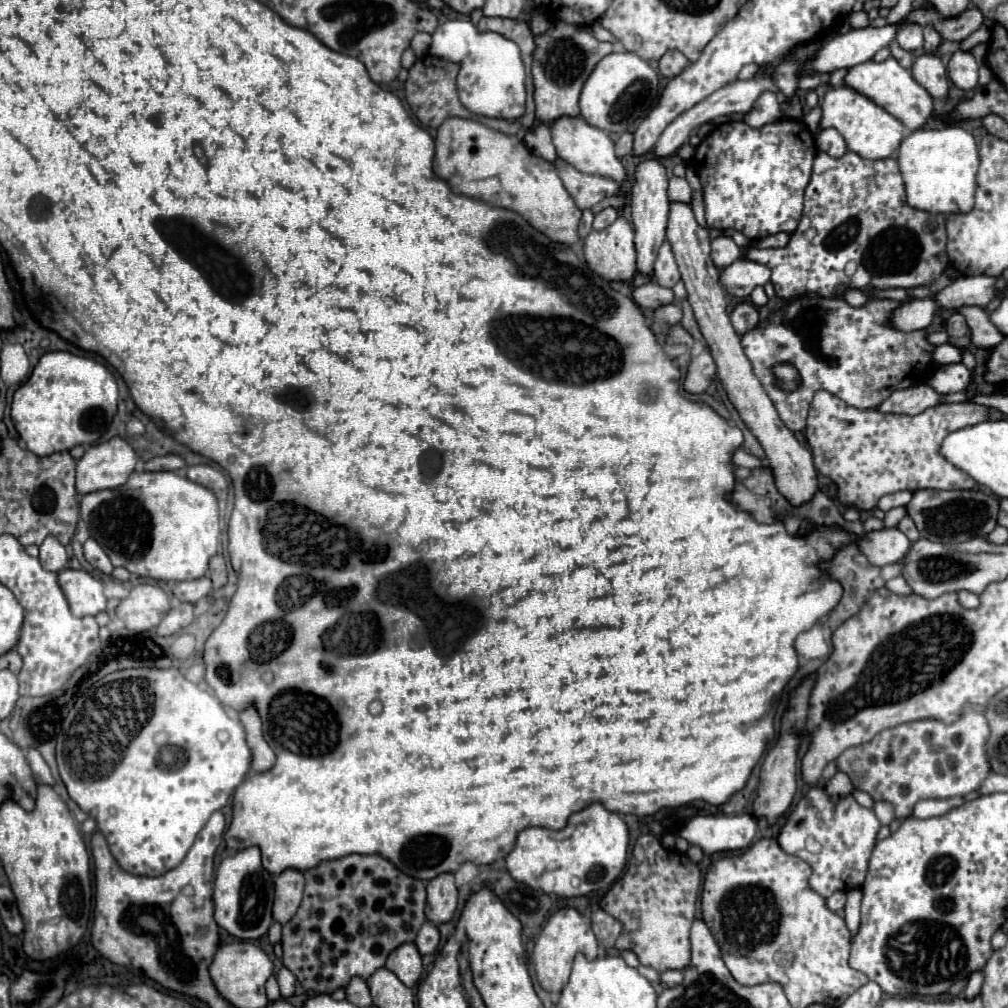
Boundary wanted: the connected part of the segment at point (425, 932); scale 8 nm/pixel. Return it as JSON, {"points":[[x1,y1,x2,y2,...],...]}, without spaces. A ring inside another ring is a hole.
{"points":[[425,922,417,934,417,940,415,940,415,946,419,950,421,956,425,954,433,954,439,946,439,930,435,928,435,924,431,922]]}

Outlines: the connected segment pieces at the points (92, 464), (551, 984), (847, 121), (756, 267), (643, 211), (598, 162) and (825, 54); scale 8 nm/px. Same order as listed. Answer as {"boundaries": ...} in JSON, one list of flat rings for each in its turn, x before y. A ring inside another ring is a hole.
{"boundaries":[[[111,438,91,446,77,460,77,492,89,494,105,488,117,488,127,482,135,470,137,454,123,438]],[[563,908,559,912,555,912,535,942,533,966,535,966,537,982,547,992,561,992,569,980,569,972,571,972,571,964,573,964,575,954,581,952,581,954,585,954,587,960,595,960,597,950,599,950,599,944,597,944,593,930,591,930,591,924,575,908]],[[849,86,829,88,823,98,821,108,823,108,821,128,829,128,829,126,837,128,839,134,845,138,847,148,851,152,859,154,861,158,881,160,881,158,895,156,895,152,905,136,905,128,895,116,891,116,881,106,877,106,873,100,869,100,867,96,859,94,857,90,853,90]],[[735,260,721,274,721,286,735,298,747,298,755,286,765,286,771,278,771,270,751,260]],[[647,158,635,168,635,184,631,188,631,220,635,226,635,248,637,248,637,270,641,274,653,276,653,262,657,258,659,246,665,242,665,228,667,228,667,170,659,158]],[[565,116,565,118,555,120,551,124,551,136,553,136,553,144,557,148,557,156,563,158,565,162,569,162,571,166,575,166,579,172,611,178,615,182,625,182,627,180,627,170,625,170,623,162,617,158,615,144,609,138,609,134,591,126,591,124,587,124,581,116,577,116,577,118,567,118]],[[901,26,883,28,859,28,845,34,835,34,813,56,811,64,805,64,807,72,835,72,839,68,851,68,873,58,873,54,891,44]]]}

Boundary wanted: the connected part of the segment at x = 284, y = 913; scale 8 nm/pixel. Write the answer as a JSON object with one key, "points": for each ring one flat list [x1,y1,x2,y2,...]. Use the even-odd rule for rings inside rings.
{"points":[[285,870,287,874,275,876,275,904,273,904,273,918,279,924,287,924,295,910,299,908,305,878,299,870]]}

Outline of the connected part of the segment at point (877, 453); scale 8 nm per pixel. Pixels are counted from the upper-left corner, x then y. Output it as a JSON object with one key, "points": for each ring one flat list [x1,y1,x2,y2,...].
{"points":[[821,390,811,402,805,434,815,468,837,484,839,500,845,506,873,510,881,496,899,490,977,490,979,484,971,476,939,456,939,444,949,432,985,420,987,410,987,406,965,402,939,404,917,416,863,412]]}

